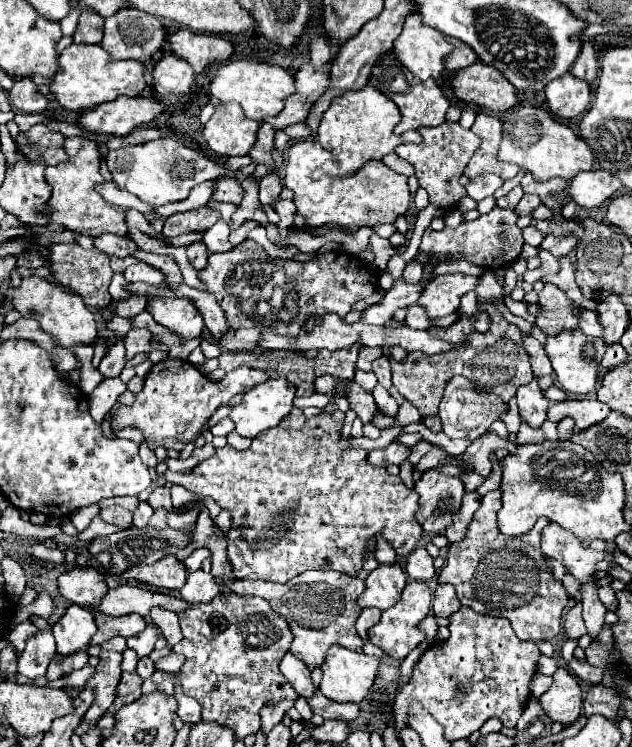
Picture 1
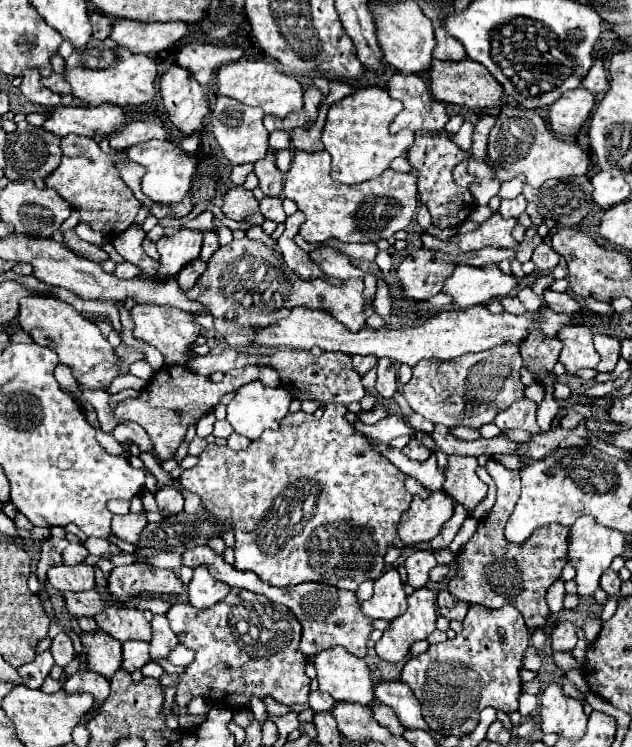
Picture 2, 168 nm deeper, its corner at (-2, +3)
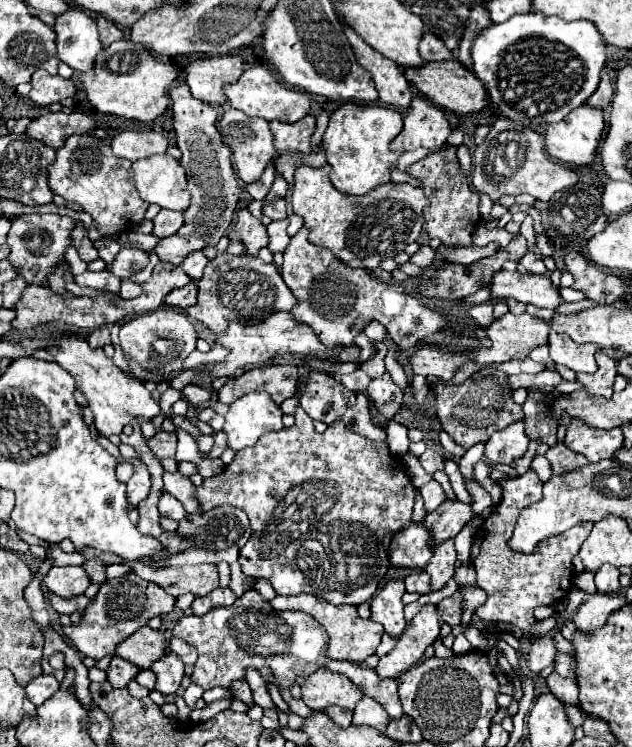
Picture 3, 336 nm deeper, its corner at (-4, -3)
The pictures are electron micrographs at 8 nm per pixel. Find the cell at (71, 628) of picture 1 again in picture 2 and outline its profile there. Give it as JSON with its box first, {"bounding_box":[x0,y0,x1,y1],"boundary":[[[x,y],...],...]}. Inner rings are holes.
{"bounding_box":[51,633,75,667],"boundary":[[[59,633],[55,639],[53,639],[53,645],[51,645],[51,655],[55,659],[57,665],[65,667],[73,661],[75,657],[75,649],[73,649],[73,643],[69,639],[67,633]]]}

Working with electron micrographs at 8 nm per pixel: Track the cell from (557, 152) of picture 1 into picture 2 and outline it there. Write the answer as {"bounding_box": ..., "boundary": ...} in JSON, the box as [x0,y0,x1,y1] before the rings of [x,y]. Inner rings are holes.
{"bounding_box":[487,109,589,187],"boundary":[[[505,109],[499,113],[487,143],[487,161],[493,163],[493,175],[497,181],[511,181],[517,175],[525,175],[531,187],[541,187],[547,179],[567,179],[587,173],[589,155],[575,143],[557,139],[547,123],[527,109]]]}

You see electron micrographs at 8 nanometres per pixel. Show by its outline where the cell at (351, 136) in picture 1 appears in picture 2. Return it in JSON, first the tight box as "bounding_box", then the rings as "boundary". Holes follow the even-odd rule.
{"bounding_box":[323,87,413,183],"boundary":[[[365,87],[359,89],[339,103],[331,105],[327,123],[323,129],[325,149],[331,153],[331,177],[337,183],[363,183],[379,177],[385,169],[389,169],[391,161],[403,155],[413,145],[413,133],[401,131],[397,135],[389,133],[389,125],[395,115],[403,109],[401,101],[389,97],[389,93],[381,87]]]}

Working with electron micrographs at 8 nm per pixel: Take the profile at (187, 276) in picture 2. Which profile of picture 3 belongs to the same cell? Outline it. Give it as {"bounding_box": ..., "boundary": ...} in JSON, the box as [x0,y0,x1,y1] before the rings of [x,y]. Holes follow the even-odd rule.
{"bounding_box":[165,281,197,309],"boundary":[[[191,281],[185,287],[179,287],[165,297],[167,305],[175,305],[179,309],[195,305],[195,301],[197,301],[197,281]]]}

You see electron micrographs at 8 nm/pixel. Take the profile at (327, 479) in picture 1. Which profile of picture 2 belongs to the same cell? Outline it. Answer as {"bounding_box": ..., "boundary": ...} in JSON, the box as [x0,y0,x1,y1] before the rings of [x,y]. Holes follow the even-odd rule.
{"bounding_box":[181,405,413,591],"boundary":[[[327,405],[321,419],[303,411],[289,413],[281,419],[279,429],[265,431],[247,449],[231,451],[215,443],[207,445],[199,463],[183,471],[181,485],[195,493],[217,519],[233,523],[235,567],[239,571],[253,571],[275,587],[317,581],[357,591],[363,581],[379,579],[389,545],[405,549],[397,535],[397,523],[413,499],[405,489],[407,475],[383,457],[367,435],[355,431],[345,413],[345,405]]]}

